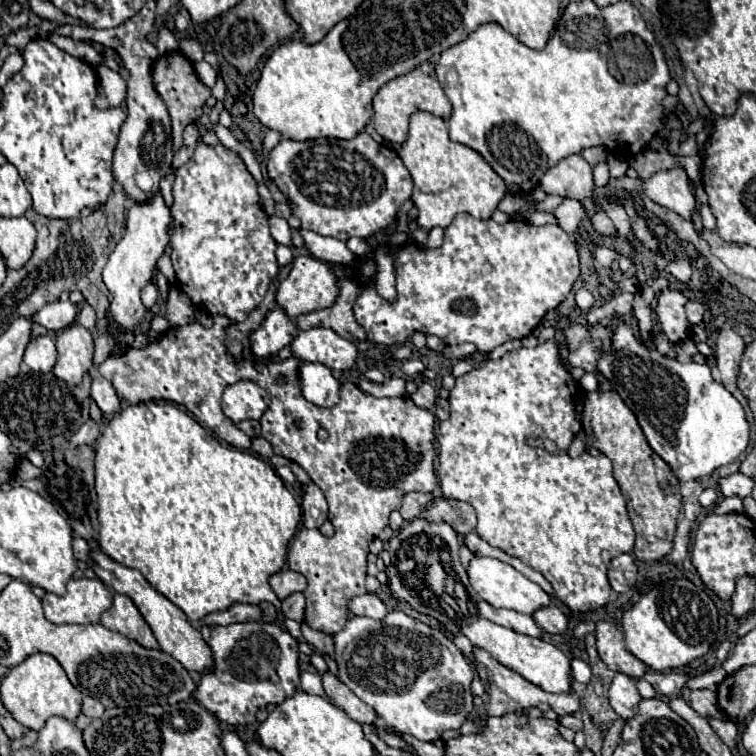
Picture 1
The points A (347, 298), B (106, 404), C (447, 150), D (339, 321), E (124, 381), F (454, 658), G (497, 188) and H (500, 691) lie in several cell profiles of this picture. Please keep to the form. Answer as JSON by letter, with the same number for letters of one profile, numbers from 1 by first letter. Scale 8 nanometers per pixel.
{"A":1,"B":2,"C":3,"D":1,"E":4,"F":5,"G":3,"H":6}

